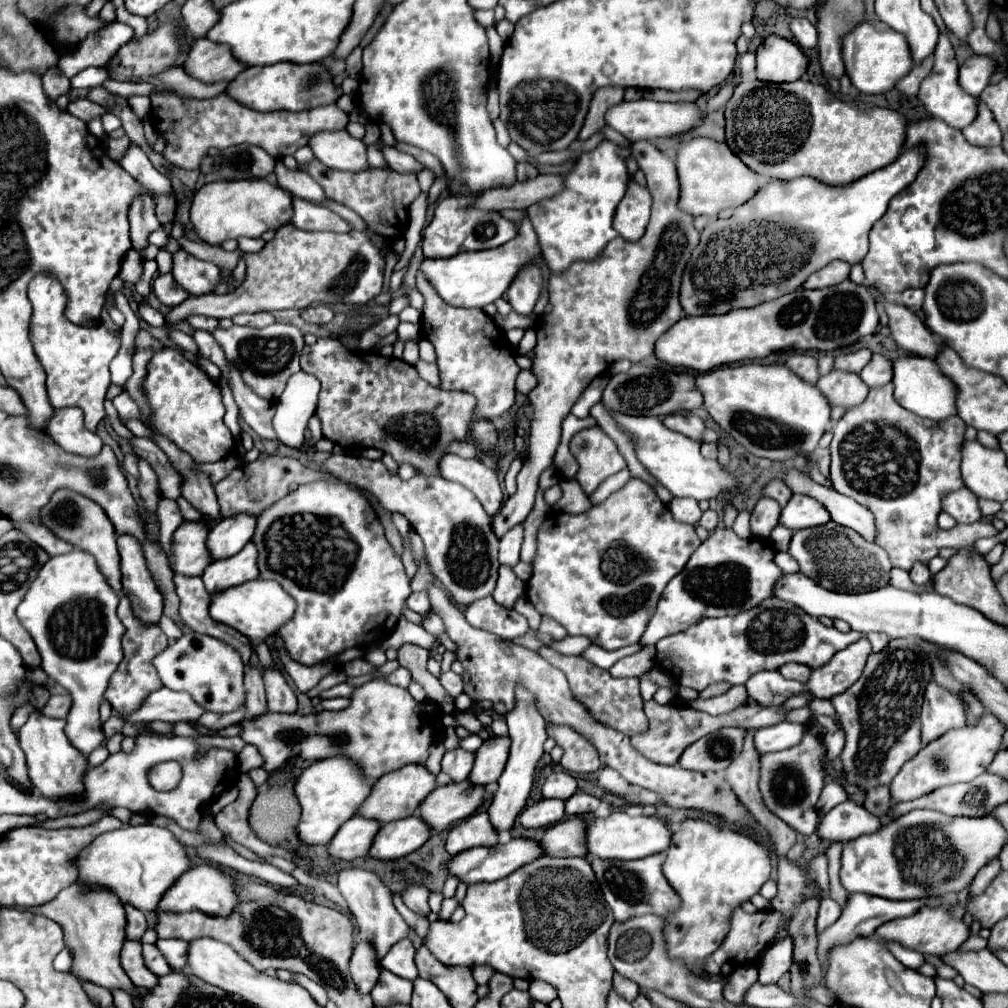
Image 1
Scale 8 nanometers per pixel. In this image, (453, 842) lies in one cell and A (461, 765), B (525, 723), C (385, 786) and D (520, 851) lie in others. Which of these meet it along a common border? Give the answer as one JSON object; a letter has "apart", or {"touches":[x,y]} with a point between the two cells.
{"A":"apart","B":{"touches":[491,823]},"C":"apart","D":{"touches":[475,847]}}

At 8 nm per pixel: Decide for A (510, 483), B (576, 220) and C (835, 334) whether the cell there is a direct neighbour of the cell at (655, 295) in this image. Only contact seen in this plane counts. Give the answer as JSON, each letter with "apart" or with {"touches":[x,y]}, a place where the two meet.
{"A":{"touches":[516,480]},"B":{"touches":[586,260]},"C":{"touches":[669,328]}}

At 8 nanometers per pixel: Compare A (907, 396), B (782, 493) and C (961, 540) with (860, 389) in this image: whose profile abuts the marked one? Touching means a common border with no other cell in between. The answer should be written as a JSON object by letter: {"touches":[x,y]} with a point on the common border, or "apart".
{"A":"apart","B":"apart","C":{"touches":[860,403]}}

